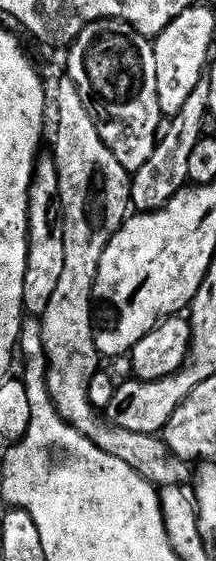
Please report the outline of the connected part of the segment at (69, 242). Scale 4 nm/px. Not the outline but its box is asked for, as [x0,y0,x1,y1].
[42,97,192,488]

